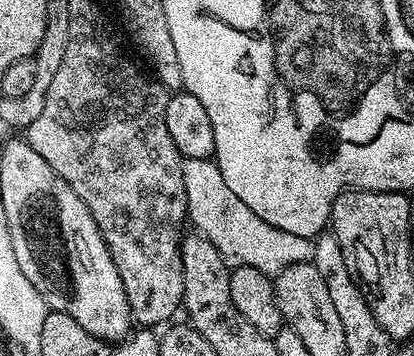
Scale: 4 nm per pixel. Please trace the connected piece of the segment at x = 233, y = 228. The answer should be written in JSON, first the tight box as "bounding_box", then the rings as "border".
{"bounding_box":[182,158,266,274],"border":[[[183,158],[182,175],[189,225],[203,234],[231,267],[247,265],[265,274],[266,222],[260,220],[260,216],[256,216],[256,212],[252,212],[252,208],[228,188],[228,184],[224,184],[217,162],[209,158]]]}

